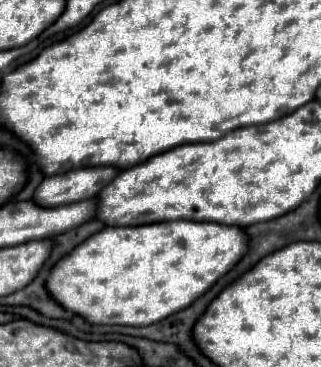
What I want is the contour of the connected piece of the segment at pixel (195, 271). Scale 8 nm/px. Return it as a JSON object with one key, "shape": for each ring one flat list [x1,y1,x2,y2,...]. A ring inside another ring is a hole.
{"shape":[[157,222,145,226,103,228,77,244,47,274,45,290,65,310,81,316,89,324,121,324,149,326,169,314,187,308,203,292,207,292,221,276,225,276,247,252,247,236,239,226,223,226,215,222]]}

